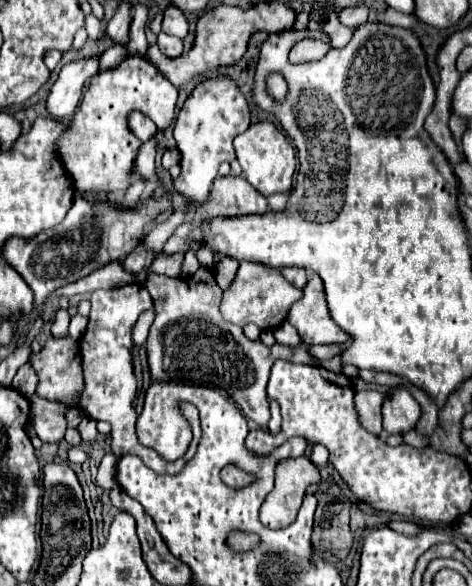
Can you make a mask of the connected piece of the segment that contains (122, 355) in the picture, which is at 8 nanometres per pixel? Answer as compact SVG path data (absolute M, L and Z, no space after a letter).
M127 284L127 286L117 286L117 288L111 288L111 290L95 290L93 294L91 294L91 318L89 318L89 326L87 326L87 330L85 330L85 334L83 334L83 338L79 340L79 346L81 346L81 362L83 362L83 378L85 381L85 392L83 392L83 398L81 398L81 404L79 404L79 408L89 416L89 418L93 418L93 420L105 420L105 422L109 422L111 424L111 452L119 458L121 454L137 454L143 462L145 462L145 465L155 472L159 474L170 474L175 475L181 472L181 468L185 466L185 462L195 454L195 450L197 450L197 442L199 442L199 436L201 436L201 428L199 428L199 414L197 414L197 408L193 406L193 404L181 404L181 412L183 412L183 416L187 418L187 422L189 422L189 418L191 418L191 414L193 414L193 418L191 418L191 430L193 430L193 440L191 440L191 444L189 444L189 448L187 448L187 452L181 456L181 458L177 458L174 462L167 462L164 460L156 451L150 451L148 448L144 448L139 444L137 440L137 434L135 433L135 425L136 420L138 417L138 414L136 413L134 406L133 406L133 400L135 400L137 395L137 382L135 382L135 376L133 376L133 366L131 366L131 330L133 330L133 324L137 322L137 316L143 312L143 310L147 310L147 308L151 308L153 306L153 302L151 302L151 296L149 296L149 292L147 292L147 288L145 286L139 286L139 284Z

